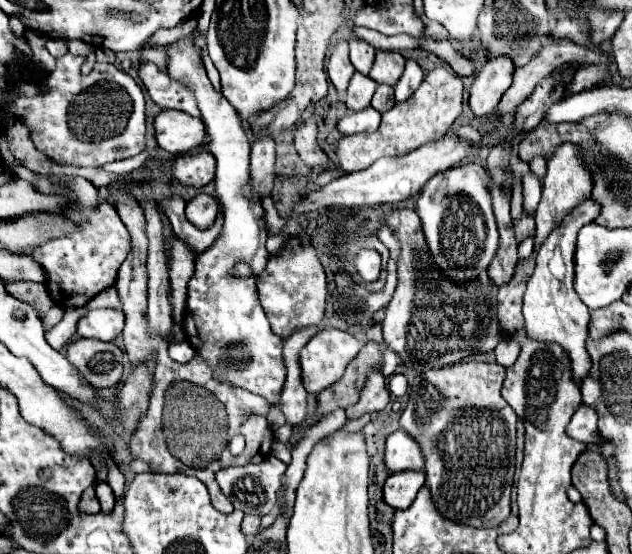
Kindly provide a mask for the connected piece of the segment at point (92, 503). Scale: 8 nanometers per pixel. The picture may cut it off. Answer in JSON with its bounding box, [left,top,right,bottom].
[79,484,101,514]

